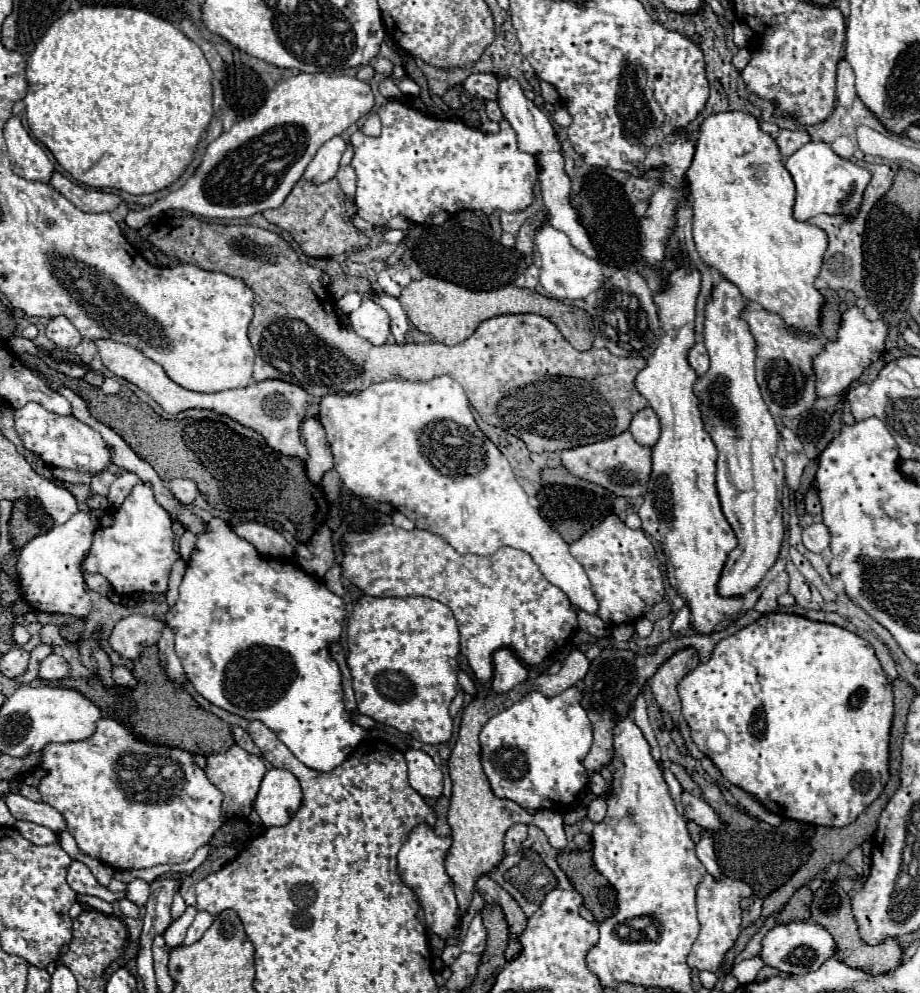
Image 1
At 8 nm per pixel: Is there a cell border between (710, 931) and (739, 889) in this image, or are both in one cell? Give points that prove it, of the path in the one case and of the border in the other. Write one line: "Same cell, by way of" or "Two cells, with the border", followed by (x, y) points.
Same cell, by way of (713, 916)

